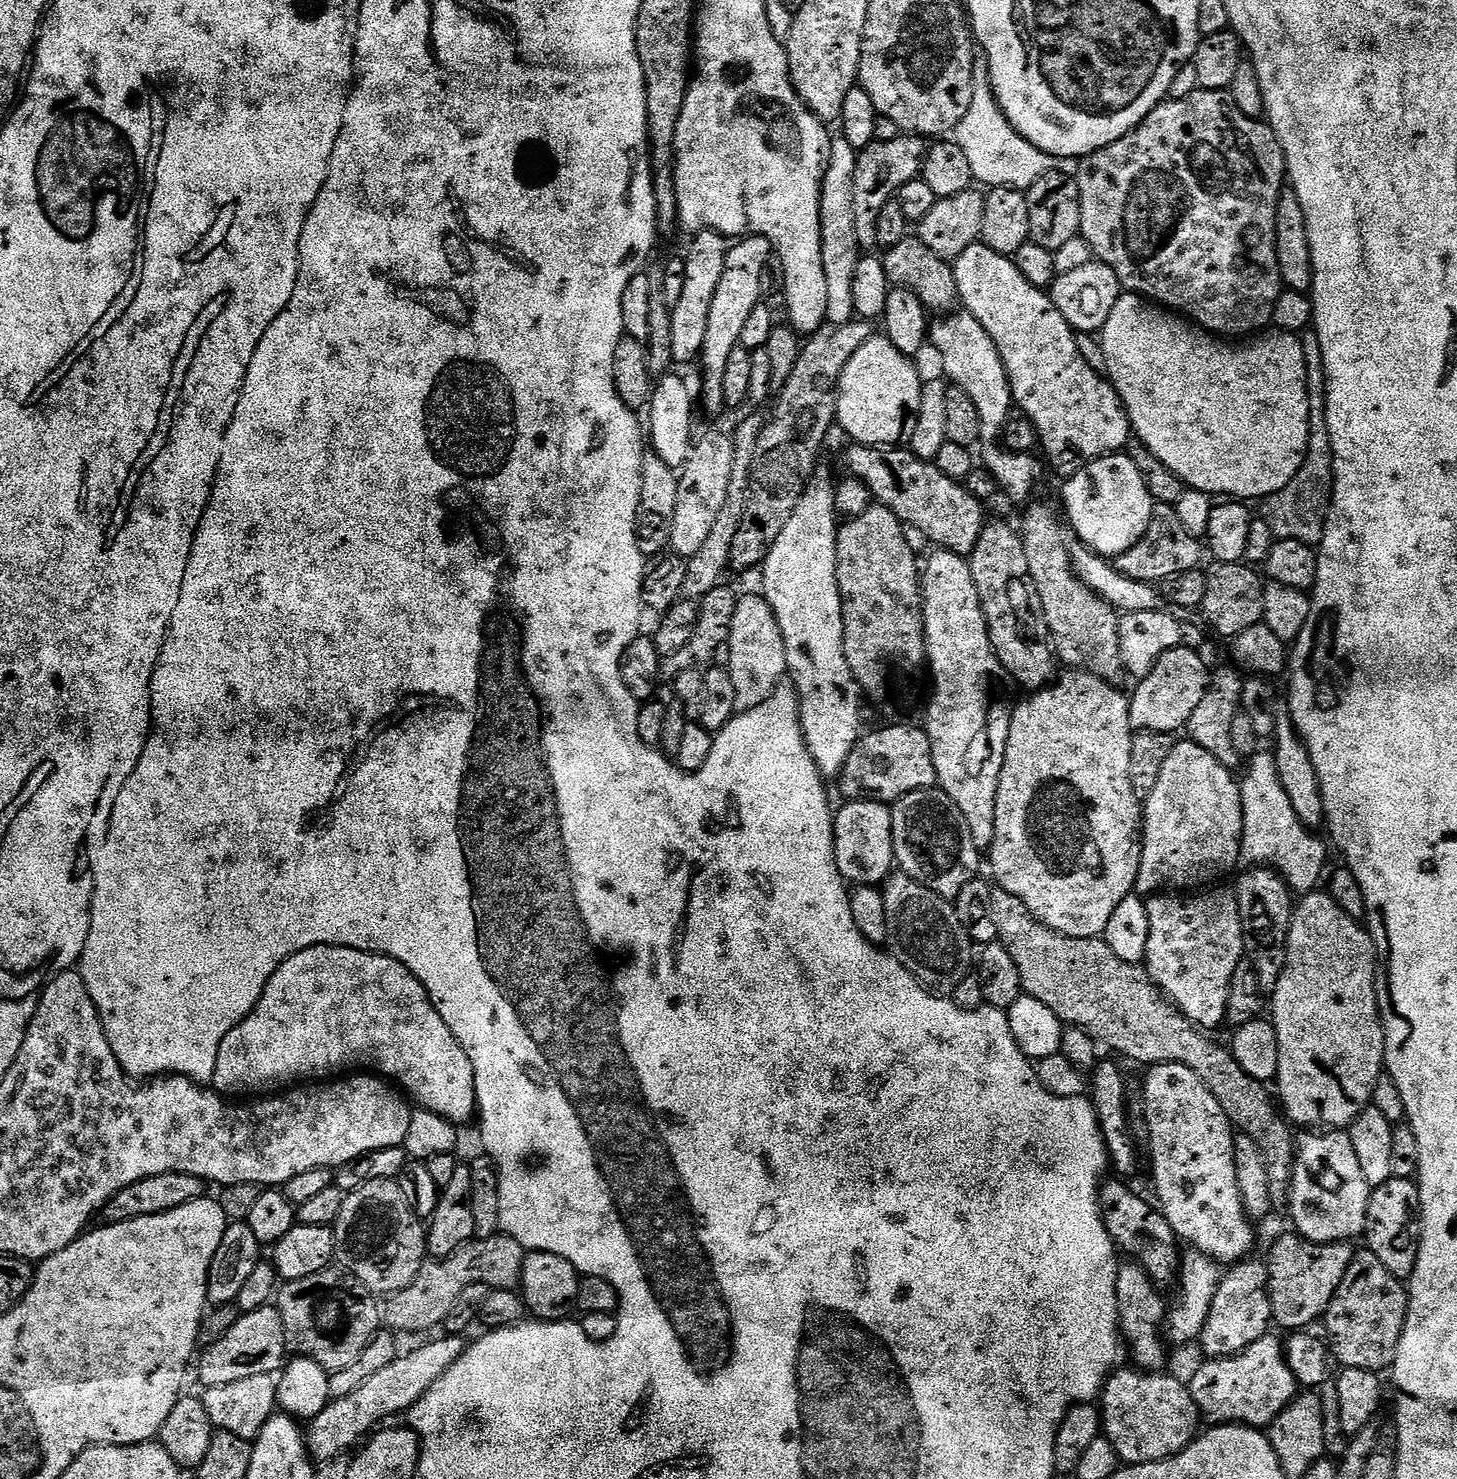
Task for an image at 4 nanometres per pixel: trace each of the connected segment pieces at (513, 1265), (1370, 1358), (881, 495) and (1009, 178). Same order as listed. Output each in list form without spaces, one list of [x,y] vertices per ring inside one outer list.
[[[497,1234],[488,1240],[473,1239],[472,1243],[459,1248],[454,1255],[447,1258],[429,1259],[418,1270],[414,1282],[401,1292],[394,1292],[387,1297],[383,1305],[382,1316],[387,1327],[397,1334],[403,1332],[428,1332],[431,1328],[439,1329],[444,1323],[450,1306],[458,1299],[458,1294],[474,1282],[487,1284],[489,1289],[520,1288],[520,1275],[526,1249],[512,1236]]]
[[[1357,1251],[1326,1313],[1327,1339],[1335,1363],[1340,1363],[1341,1369],[1357,1368],[1377,1374],[1383,1373],[1383,1368],[1384,1371],[1391,1369],[1407,1317],[1408,1293],[1405,1285],[1390,1274],[1382,1262],[1378,1262],[1373,1252]]]
[[[852,446],[844,460],[848,463],[847,471],[866,482],[875,503],[886,505],[899,518],[901,524],[922,530],[924,540],[933,540],[937,549],[957,552],[965,558],[971,557],[986,523],[985,505],[975,500],[961,481],[946,478],[946,474],[942,474],[942,470],[938,470],[935,463],[918,458],[904,446]]]
[[[982,86],[976,87],[974,98],[970,102],[970,110],[966,110],[966,118],[962,118],[962,122],[954,133],[956,144],[962,146],[962,151],[966,153],[966,158],[970,161],[973,181],[980,183],[981,180],[982,183],[988,184],[989,189],[1018,188],[1027,190],[1031,188],[1034,182],[1038,182],[1038,178],[1042,178],[1051,172],[1061,172],[1067,176],[1075,177],[1077,166],[1075,159],[1051,156],[1042,150],[1038,150],[1038,146],[1026,142],[1026,138],[1022,138],[1022,134],[1018,134],[1018,130],[1006,118],[1006,114],[1000,108],[1000,103],[996,101],[996,93],[986,88],[984,90],[984,88]]]

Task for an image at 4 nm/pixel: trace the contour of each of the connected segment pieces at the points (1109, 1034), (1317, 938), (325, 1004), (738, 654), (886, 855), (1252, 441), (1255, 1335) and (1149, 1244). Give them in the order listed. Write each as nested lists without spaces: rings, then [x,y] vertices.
[[[993,887],[992,893],[998,942],[1014,958],[1025,993],[1044,1002],[1064,1026],[1076,1025],[1092,1036],[1097,1045],[1113,1048],[1117,1057],[1137,1060],[1143,1066],[1181,1064],[1194,1070],[1210,1094],[1218,1098],[1233,1125],[1261,1148],[1270,1178],[1272,1207],[1287,1209],[1298,1144],[1294,1136],[1292,1140],[1293,1125],[1282,1115],[1273,1093],[1272,1096],[1268,1093],[1269,1085],[1250,1078],[1225,1045],[1223,1048],[1215,1044],[1208,1037],[1211,1035],[1193,1024],[1161,992],[1148,975],[1147,967],[1122,962],[1103,938],[1070,938],[1055,932],[1036,920],[1021,900],[1002,887]]]
[[[1317,890],[1301,895],[1299,899],[1295,901],[1292,910],[1292,925],[1290,926],[1290,934],[1288,935],[1288,947],[1286,949],[1286,959],[1282,964],[1282,971],[1279,973],[1280,981],[1276,984],[1276,993],[1270,996],[1270,1019],[1272,1025],[1276,1027],[1276,1033],[1278,1034],[1278,1074],[1275,1078],[1275,1083],[1280,1084],[1280,1096],[1278,1092],[1278,1100],[1282,1105],[1283,1111],[1286,1113],[1287,1119],[1291,1121],[1293,1125],[1299,1126],[1299,1124],[1309,1124],[1309,1129],[1312,1130],[1344,1130],[1347,1129],[1364,1111],[1373,1103],[1376,1095],[1376,1083],[1380,1081],[1382,1073],[1385,1071],[1384,1067],[1384,1021],[1380,1019],[1380,1001],[1381,997],[1376,996],[1376,984],[1378,988],[1378,957],[1376,954],[1376,944],[1372,941],[1372,933],[1368,931],[1367,927],[1361,921],[1356,920],[1350,914],[1346,914],[1346,910],[1342,910],[1342,906],[1338,906],[1338,902],[1334,902],[1334,898],[1327,891]]]
[[[319,944],[313,948],[302,950],[294,954],[270,978],[262,998],[254,1006],[254,1010],[226,1038],[222,1038],[222,1046],[218,1046],[218,1062],[214,1066],[214,1078],[211,1087],[225,1098],[260,1098],[273,1090],[284,1090],[289,1086],[299,1085],[301,1082],[320,1082],[325,1079],[327,1072],[332,1074],[344,1074],[349,1070],[371,1070],[384,1078],[396,1076],[395,1083],[421,1108],[428,1108],[434,1114],[445,1116],[453,1124],[463,1125],[463,1120],[468,1120],[477,1115],[476,1105],[476,1074],[472,1065],[472,1059],[468,1057],[468,1051],[460,1045],[456,1035],[446,1026],[442,1014],[438,1012],[432,1001],[428,999],[428,992],[424,984],[402,962],[398,962],[392,956],[381,956],[378,952],[363,952],[357,948],[342,948],[334,944]]]
[[[741,595],[734,610],[733,622],[730,624],[727,650],[730,662],[726,665],[730,678],[734,681],[737,713],[754,710],[754,706],[762,706],[766,698],[774,695],[781,687],[782,677],[787,673],[786,642],[782,638],[782,630],[778,630],[778,618],[774,618],[774,610],[764,601],[763,595]]]
[[[849,800],[834,812],[836,865],[849,885],[883,885],[894,872],[892,809],[883,800]]]
[[[1124,292],[1118,298],[1118,302],[1114,302],[1114,310],[1110,310],[1110,318],[1106,318],[1106,326],[1099,333],[1098,339],[1102,350],[1106,350],[1107,379],[1112,381],[1116,393],[1120,395],[1120,400],[1128,412],[1128,420],[1132,423],[1135,439],[1142,441],[1163,464],[1170,470],[1174,470],[1174,474],[1178,474],[1188,488],[1197,488],[1199,492],[1209,494],[1221,492],[1224,495],[1221,497],[1224,498],[1256,502],[1265,496],[1273,496],[1274,493],[1281,492],[1294,478],[1294,474],[1298,474],[1308,449],[1310,402],[1308,401],[1306,354],[1302,350],[1302,342],[1297,333],[1272,330],[1267,334],[1245,339],[1243,342],[1229,342],[1219,335],[1209,334],[1185,317],[1163,306],[1157,306],[1142,296],[1137,296],[1135,292]]]
[[[1245,1258],[1231,1265],[1221,1275],[1214,1302],[1210,1306],[1208,1327],[1198,1341],[1198,1348],[1205,1352],[1205,1357],[1221,1360],[1223,1356],[1236,1356],[1254,1342],[1258,1342],[1258,1338],[1269,1335],[1273,1327],[1268,1293],[1268,1266],[1263,1259],[1252,1259]]]
[[[1108,1178],[1100,1186],[1100,1213],[1104,1219],[1106,1230],[1121,1253],[1129,1252],[1131,1259],[1141,1264],[1146,1274],[1157,1286],[1165,1286],[1177,1279],[1181,1249],[1176,1249],[1178,1237],[1176,1232],[1166,1222],[1163,1212],[1152,1208],[1132,1188],[1127,1188],[1120,1178]]]

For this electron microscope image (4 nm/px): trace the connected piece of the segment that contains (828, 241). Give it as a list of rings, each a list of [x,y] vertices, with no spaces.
[[[843,138],[832,140],[832,148],[828,152],[828,169],[822,182],[822,198],[820,199],[820,233],[822,234],[822,270],[826,270],[826,314],[827,323],[845,324],[856,316],[854,310],[854,270],[858,270],[858,262],[862,249],[858,242],[858,234],[854,230],[854,172],[858,152]]]

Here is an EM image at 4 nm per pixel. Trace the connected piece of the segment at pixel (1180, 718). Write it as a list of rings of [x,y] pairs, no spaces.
[[[1183,646],[1170,650],[1150,670],[1150,674],[1135,685],[1136,693],[1131,693],[1130,696],[1130,718],[1133,729],[1141,732],[1176,734],[1179,733],[1179,728],[1181,731],[1187,725],[1189,718],[1194,714],[1194,710],[1198,710],[1198,702],[1202,702],[1202,698],[1210,687],[1210,668],[1204,665],[1204,660],[1200,655],[1199,651]]]

